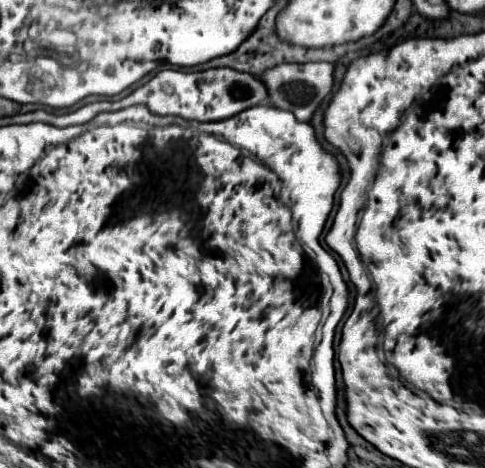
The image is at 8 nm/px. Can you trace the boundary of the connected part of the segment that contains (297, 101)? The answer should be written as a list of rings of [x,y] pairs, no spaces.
[[[281,63],[273,69],[267,69],[261,79],[269,89],[269,103],[279,109],[291,111],[297,121],[311,121],[313,113],[319,109],[323,99],[333,89],[333,63],[307,63],[307,65],[295,65],[295,63]]]

